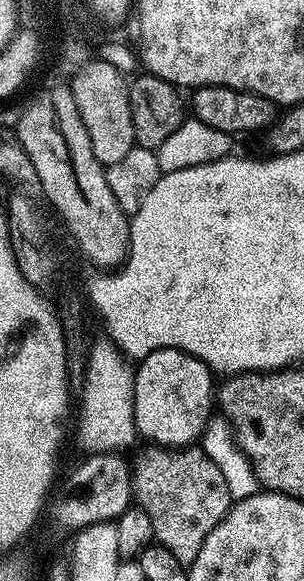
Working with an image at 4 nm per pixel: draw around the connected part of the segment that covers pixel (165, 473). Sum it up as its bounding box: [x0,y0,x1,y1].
[130,445,234,565]

